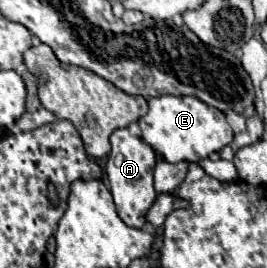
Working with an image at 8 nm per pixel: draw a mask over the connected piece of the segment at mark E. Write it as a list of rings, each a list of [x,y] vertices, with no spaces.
[[[150,97],[148,113],[138,119],[138,125],[142,131],[142,141],[148,143],[168,163],[204,159],[210,153],[220,151],[224,145],[232,143],[234,137],[234,131],[228,125],[224,113],[202,103],[198,97]]]

